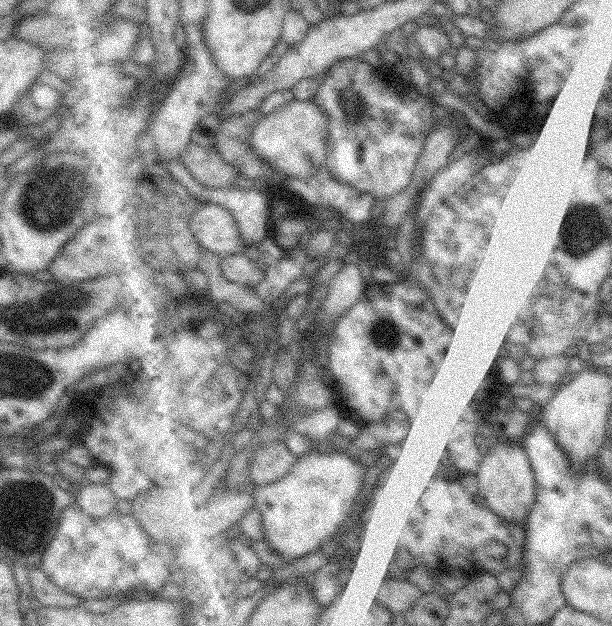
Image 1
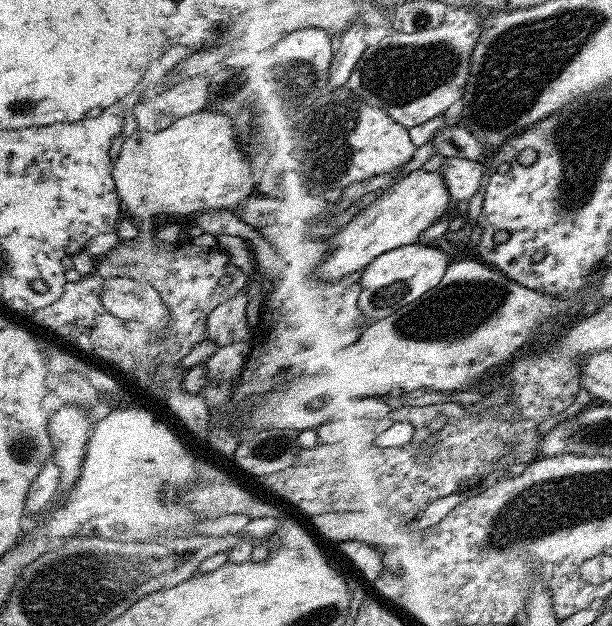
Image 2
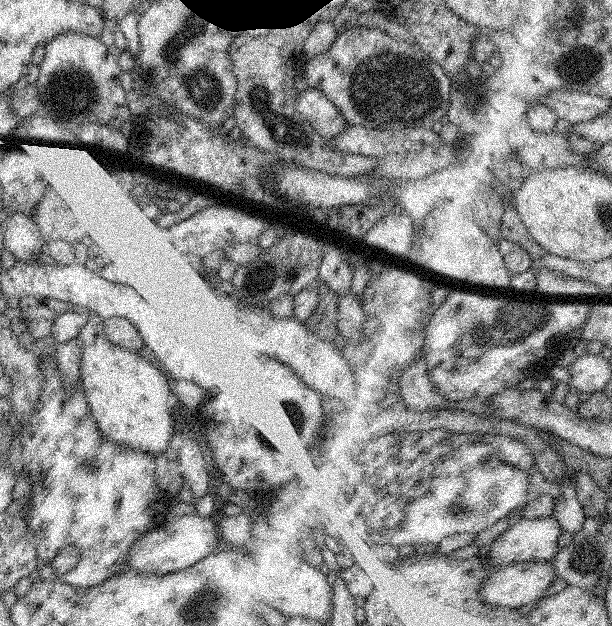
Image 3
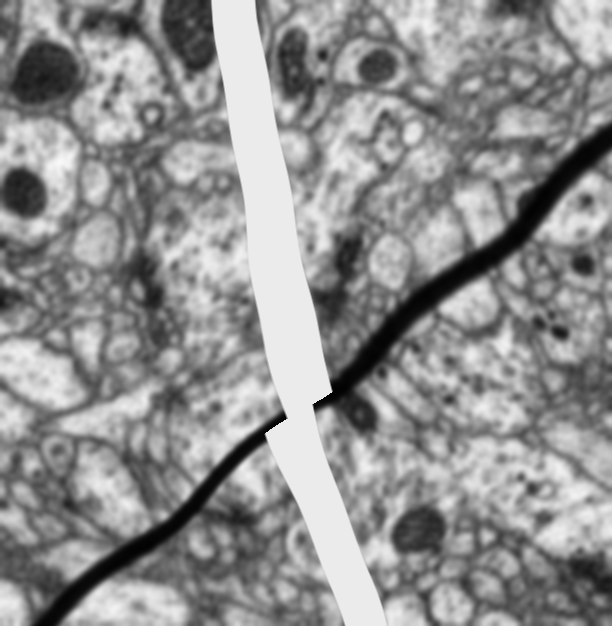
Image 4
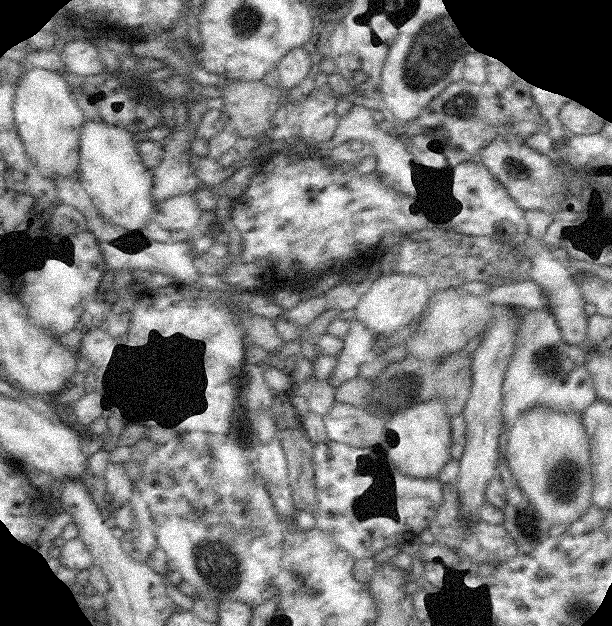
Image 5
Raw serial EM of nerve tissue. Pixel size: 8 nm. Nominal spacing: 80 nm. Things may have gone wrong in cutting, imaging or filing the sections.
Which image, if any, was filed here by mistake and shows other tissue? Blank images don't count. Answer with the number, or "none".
2

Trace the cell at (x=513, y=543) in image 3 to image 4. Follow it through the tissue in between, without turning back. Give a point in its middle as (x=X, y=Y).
(x=451, y=602)

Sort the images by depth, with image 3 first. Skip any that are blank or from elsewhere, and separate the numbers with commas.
3, 1, 5, 4

